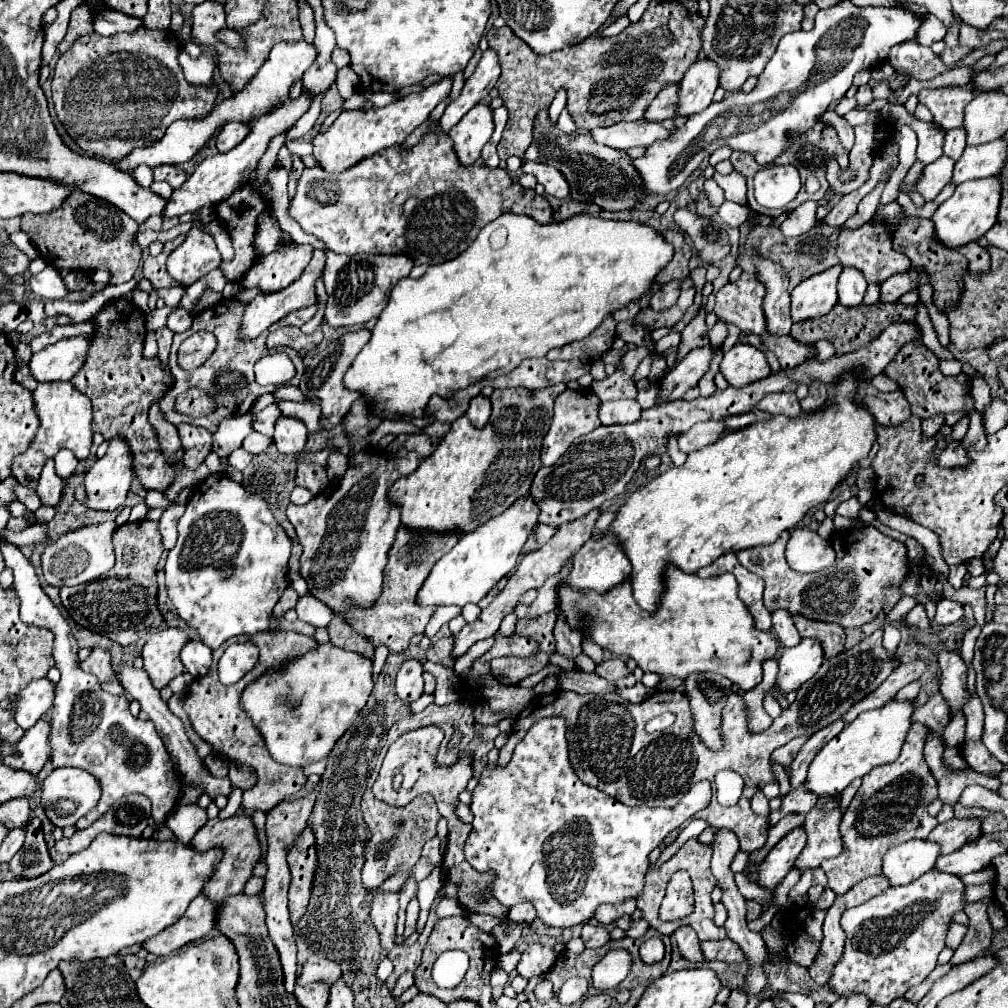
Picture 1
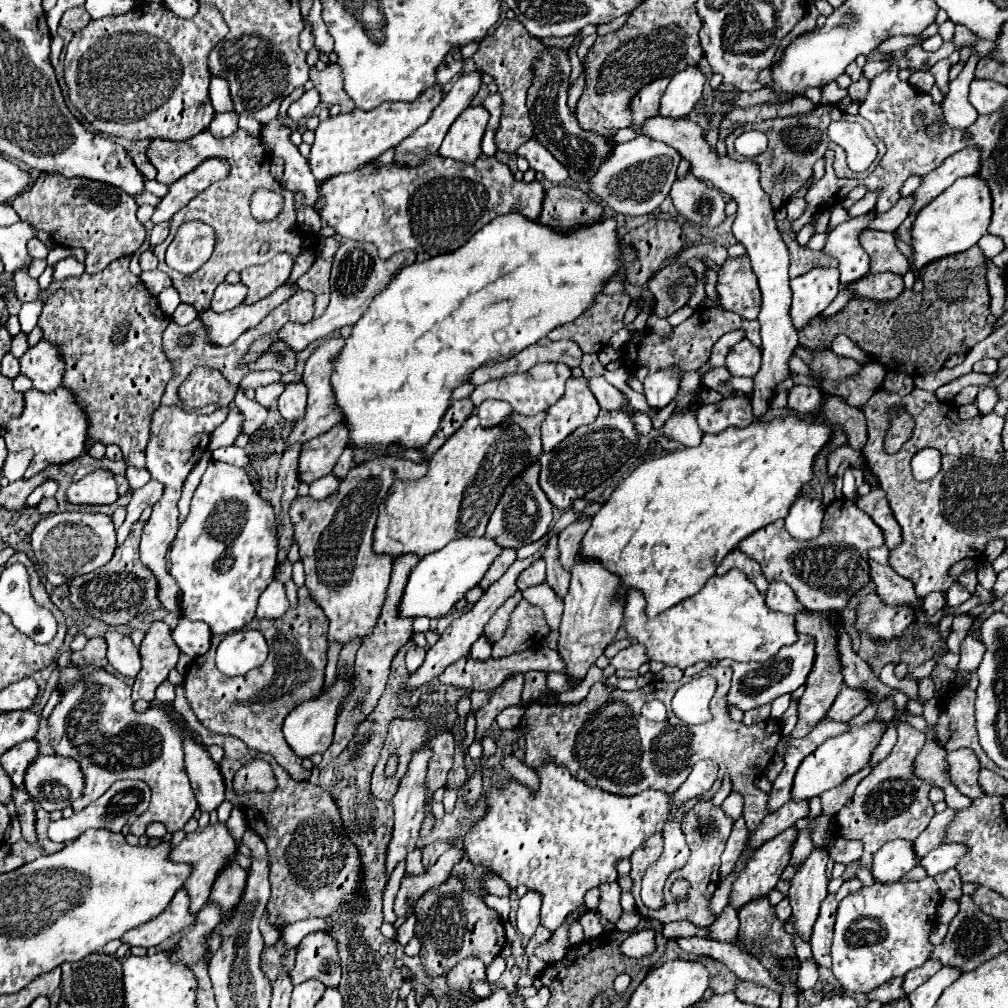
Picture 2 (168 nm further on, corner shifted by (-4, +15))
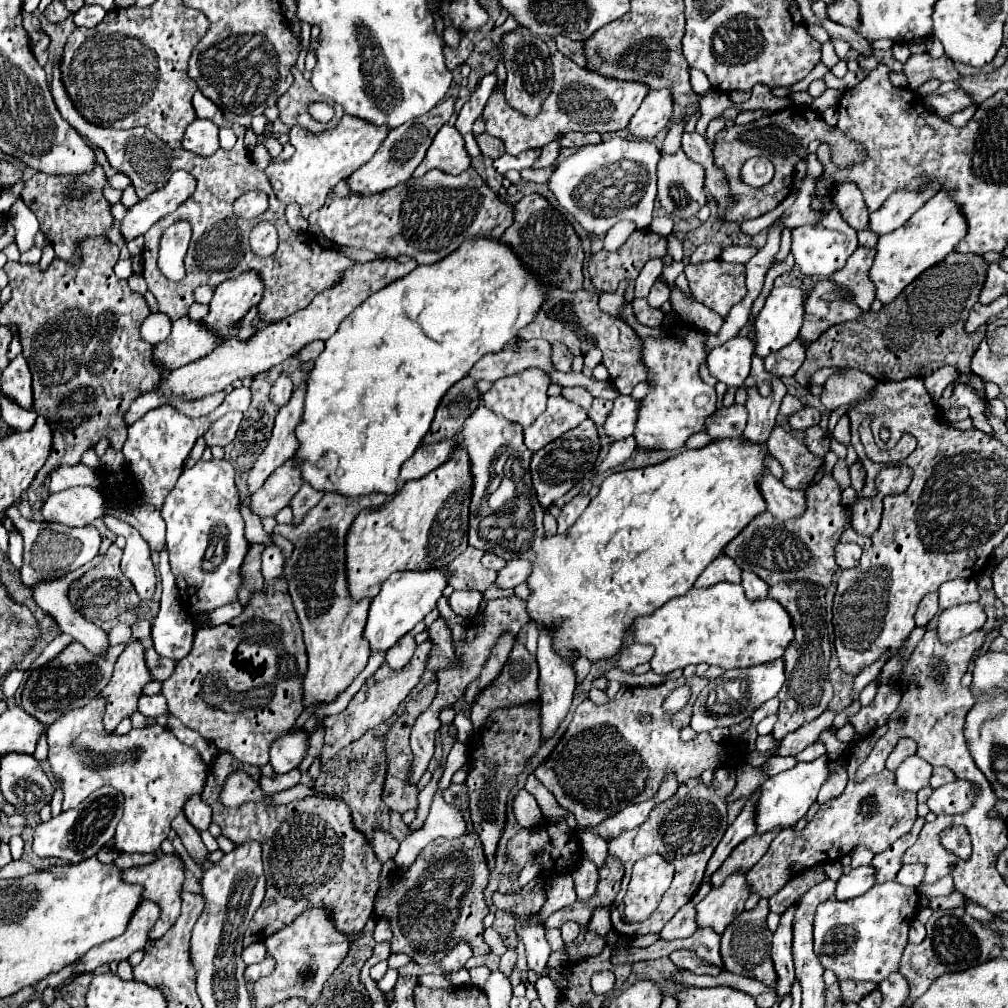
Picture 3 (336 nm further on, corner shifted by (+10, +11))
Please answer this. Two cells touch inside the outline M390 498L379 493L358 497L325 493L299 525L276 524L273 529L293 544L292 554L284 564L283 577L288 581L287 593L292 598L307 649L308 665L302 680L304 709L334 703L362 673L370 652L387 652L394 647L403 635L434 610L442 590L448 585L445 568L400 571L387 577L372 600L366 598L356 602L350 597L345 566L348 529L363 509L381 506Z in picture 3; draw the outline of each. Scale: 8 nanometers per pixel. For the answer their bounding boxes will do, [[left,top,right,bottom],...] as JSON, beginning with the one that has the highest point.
[[274,493,391,709],[363,569,448,651]]

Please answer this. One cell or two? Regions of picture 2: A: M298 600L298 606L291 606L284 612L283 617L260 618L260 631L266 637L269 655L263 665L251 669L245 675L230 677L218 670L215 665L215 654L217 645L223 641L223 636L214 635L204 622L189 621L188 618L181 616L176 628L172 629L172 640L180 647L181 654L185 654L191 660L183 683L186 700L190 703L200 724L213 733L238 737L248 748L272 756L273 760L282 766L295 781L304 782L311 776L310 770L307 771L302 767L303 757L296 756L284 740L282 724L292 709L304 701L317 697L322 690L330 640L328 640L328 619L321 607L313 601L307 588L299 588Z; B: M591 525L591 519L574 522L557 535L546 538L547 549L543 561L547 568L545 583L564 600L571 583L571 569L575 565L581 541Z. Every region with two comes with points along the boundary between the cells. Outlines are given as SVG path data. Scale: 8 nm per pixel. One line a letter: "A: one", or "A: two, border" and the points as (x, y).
A: two, border (213, 634), (210, 637), (208, 650), (191, 660)
B: two, border (557, 535), (557, 561), (570, 572)

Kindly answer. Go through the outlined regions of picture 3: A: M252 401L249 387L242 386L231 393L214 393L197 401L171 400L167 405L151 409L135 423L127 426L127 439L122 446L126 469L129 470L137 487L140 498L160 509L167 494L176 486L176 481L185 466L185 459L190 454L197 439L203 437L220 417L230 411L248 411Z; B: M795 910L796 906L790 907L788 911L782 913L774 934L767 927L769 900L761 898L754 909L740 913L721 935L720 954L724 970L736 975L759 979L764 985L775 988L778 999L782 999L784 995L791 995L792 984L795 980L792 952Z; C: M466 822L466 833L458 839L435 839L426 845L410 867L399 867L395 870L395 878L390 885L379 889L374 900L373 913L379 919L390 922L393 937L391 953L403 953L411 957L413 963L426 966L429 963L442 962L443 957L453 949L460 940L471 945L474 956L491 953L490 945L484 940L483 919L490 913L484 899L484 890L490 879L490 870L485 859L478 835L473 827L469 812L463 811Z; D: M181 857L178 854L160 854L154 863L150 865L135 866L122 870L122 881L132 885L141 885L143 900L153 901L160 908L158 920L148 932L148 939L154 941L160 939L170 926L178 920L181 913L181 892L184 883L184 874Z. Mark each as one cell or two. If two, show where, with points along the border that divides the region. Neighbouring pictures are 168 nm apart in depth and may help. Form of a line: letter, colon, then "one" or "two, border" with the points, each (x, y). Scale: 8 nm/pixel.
A: two, border (225, 394), (221, 402), (210, 412), (195, 417), (188, 416), (171, 404), (168, 404)
B: two, border (773, 934), (770, 942), (770, 956), (775, 970), (775, 987)
C: one
D: one

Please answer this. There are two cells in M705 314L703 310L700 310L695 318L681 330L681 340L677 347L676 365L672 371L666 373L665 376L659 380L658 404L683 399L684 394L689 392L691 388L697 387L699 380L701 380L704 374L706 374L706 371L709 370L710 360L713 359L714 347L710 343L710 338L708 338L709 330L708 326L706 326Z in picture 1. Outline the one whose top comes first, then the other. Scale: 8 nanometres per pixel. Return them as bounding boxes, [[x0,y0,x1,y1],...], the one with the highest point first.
[[676,310,711,365],[657,345,714,403]]

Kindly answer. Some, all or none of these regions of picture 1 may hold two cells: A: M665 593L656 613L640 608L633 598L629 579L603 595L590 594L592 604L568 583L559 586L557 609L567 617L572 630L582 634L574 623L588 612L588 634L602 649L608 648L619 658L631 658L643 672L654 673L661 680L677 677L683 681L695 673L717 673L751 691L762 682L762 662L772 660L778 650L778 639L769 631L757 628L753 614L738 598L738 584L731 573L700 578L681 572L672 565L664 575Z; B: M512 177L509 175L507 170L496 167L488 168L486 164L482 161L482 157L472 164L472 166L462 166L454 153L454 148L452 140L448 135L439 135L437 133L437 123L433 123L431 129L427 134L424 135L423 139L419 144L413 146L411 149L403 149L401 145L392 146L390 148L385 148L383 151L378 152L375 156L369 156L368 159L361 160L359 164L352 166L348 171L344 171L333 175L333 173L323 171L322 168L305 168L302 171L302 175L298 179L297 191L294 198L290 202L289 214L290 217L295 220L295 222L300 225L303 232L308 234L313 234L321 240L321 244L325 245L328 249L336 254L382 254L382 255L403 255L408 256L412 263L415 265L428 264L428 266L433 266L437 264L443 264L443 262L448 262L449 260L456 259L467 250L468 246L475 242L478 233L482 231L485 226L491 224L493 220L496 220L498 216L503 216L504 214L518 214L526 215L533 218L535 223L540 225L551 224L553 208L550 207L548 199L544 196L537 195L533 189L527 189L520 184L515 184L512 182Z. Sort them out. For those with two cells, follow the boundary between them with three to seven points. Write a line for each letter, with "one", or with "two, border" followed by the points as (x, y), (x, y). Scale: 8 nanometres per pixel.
A: one
B: one

